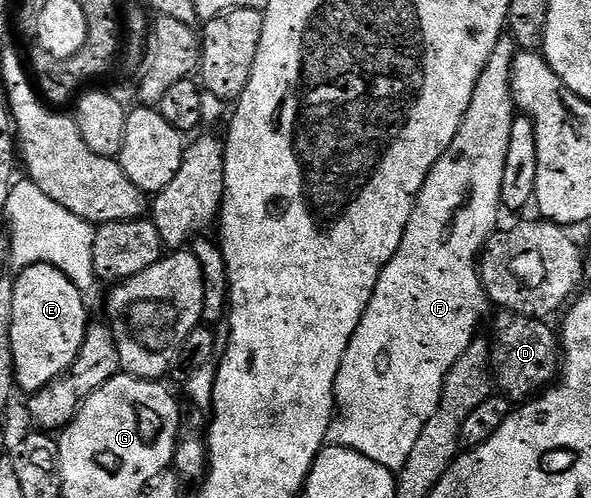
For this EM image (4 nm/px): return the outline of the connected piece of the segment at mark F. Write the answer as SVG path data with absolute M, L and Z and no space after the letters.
M502 36L475 83L456 135L445 154L433 164L416 195L401 242L377 277L363 319L359 319L359 327L355 327L355 335L347 343L333 383L335 416L329 422L328 440L359 451L359 455L367 455L367 459L394 471L400 471L407 463L407 455L411 455L419 435L423 435L427 419L435 415L445 376L475 340L473 331L485 313L487 298L481 286L479 258L498 228L497 212L503 209L503 167L515 116L514 56L512 36Z

